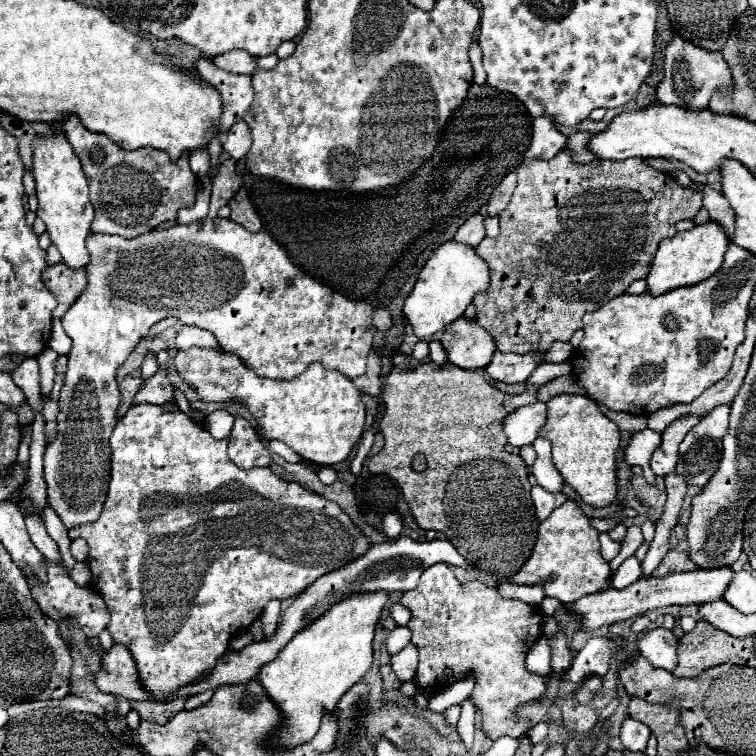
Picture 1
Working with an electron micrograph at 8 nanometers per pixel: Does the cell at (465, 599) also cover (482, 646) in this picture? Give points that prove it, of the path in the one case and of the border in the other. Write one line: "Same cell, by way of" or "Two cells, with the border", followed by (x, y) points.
Same cell, by way of (469, 632)

